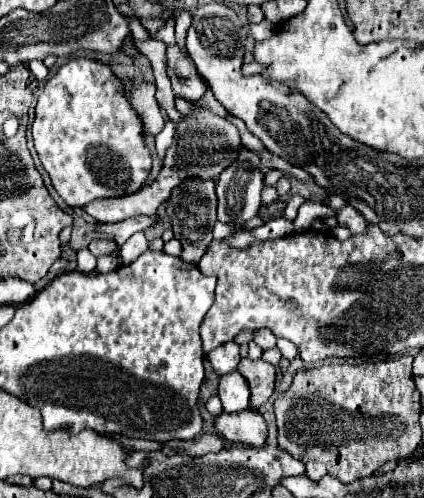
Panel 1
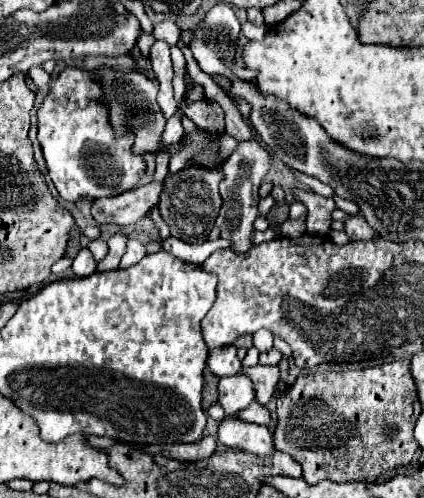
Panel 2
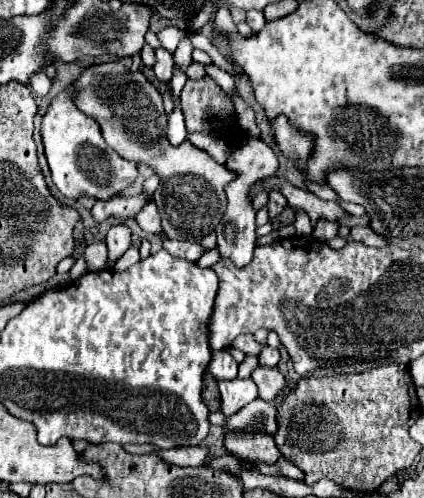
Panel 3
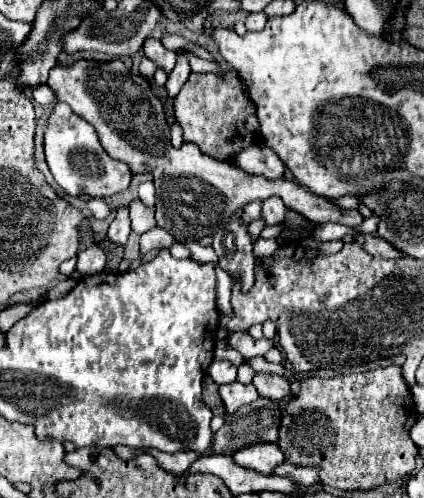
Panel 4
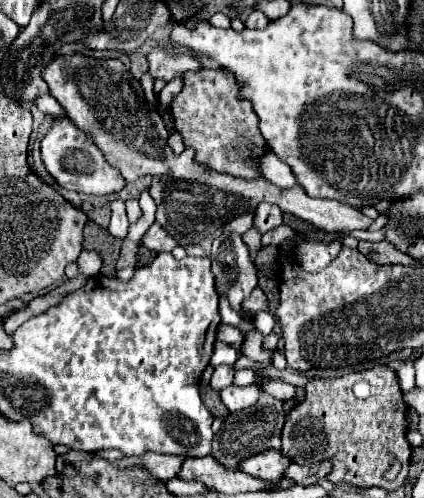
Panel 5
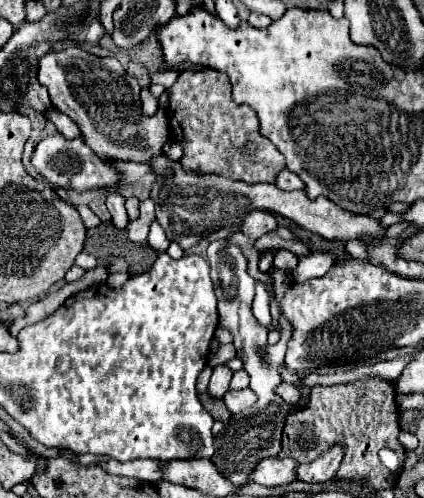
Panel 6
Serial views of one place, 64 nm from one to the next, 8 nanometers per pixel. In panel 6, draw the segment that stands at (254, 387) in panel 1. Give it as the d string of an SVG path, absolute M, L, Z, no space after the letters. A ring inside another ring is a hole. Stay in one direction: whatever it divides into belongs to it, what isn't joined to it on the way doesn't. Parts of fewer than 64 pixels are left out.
M282 382L282 384L276 388L276 394L278 394L284 402L288 402L288 404L298 404L298 400L300 400L300 390L298 390L296 386L292 386L292 384L286 384L286 382Z

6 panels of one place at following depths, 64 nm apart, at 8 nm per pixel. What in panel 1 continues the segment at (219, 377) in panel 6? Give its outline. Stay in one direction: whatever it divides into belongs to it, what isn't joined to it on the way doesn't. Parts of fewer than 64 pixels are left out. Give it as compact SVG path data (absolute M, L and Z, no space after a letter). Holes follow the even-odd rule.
M228 342L228 344L222 344L220 348L214 348L210 354L208 354L208 360L210 364L214 366L214 370L222 376L226 372L232 372L236 370L238 362L240 362L240 354L238 354L238 344L236 342Z

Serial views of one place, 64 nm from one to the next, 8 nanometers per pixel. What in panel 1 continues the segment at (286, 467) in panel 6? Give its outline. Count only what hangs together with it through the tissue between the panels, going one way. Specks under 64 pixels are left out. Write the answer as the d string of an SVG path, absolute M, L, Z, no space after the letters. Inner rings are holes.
M252 408L236 414L220 412L218 416L214 416L214 428L226 440L244 442L256 448L262 448L266 444L266 422L262 414L254 412Z

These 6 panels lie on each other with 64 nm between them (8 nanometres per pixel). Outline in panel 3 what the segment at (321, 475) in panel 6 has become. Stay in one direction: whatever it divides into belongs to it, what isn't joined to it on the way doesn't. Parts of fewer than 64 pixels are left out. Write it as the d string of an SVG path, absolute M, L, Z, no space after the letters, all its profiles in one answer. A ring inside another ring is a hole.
M280 458L276 464L268 466L268 464L248 464L248 460L242 460L242 466L244 468L252 468L260 474L280 474L280 476L288 476L288 478L294 478L294 480L304 480L304 474L298 466L294 466L292 462L288 462L286 458Z

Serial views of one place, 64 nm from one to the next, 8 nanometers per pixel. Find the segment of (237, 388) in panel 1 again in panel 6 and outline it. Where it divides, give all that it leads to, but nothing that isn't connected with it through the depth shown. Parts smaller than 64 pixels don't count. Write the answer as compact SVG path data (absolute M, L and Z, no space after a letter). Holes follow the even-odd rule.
M244 388L244 390L228 390L222 400L228 406L228 410L232 414L236 414L236 412L242 412L242 410L250 408L256 402L256 394L250 388Z

